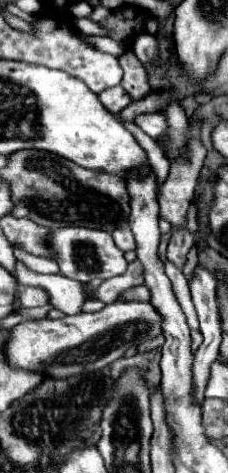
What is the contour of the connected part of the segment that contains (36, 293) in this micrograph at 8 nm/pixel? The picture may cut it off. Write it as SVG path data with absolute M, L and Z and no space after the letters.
M20 285L20 305L22 305L22 307L40 307L40 305L48 305L48 295L46 295L44 289Z

